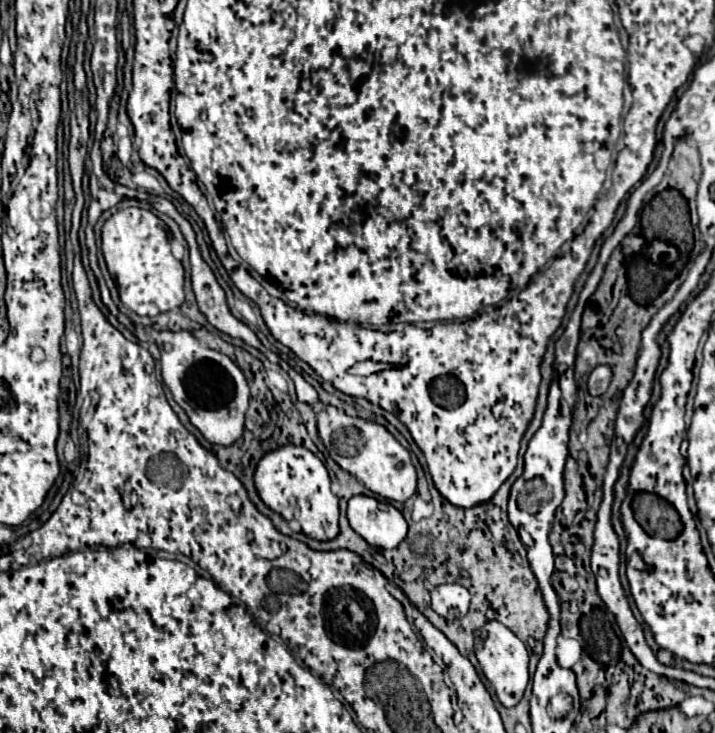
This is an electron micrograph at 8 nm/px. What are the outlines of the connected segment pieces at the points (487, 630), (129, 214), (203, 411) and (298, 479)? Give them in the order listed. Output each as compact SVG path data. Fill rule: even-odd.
M493 620L491 624L485 624L485 628L481 628L477 632L475 642L477 642L475 656L483 668L483 674L487 676L489 684L495 688L499 702L507 708L515 706L523 698L523 692L529 682L529 670L527 670L529 654L527 654L525 644L507 626L499 624L497 620Z
M141 208L119 210L103 224L103 246L101 246L101 250L103 250L105 262L107 262L109 274L117 282L121 302L129 310L137 312L139 316L159 316L163 312L169 312L169 310L181 306L183 300L185 300L185 294L183 294L183 266L171 254L167 232L169 232L169 228L161 218L157 218L153 212L141 210Z
M148 327L145 328L145 331L157 334L157 344L161 348L163 382L169 386L175 402L185 410L185 414L189 416L191 424L211 444L219 444L219 446L231 446L231 444L235 444L243 436L243 430L245 430L245 412L247 412L247 406L249 406L249 386L247 386L247 380L245 380L243 372L225 354L195 342L195 338L189 332L156 332L148 330Z
M281 446L267 452L255 470L255 488L267 508L285 520L297 520L309 538L329 542L339 536L339 498L331 492L331 478L323 462L303 446Z

